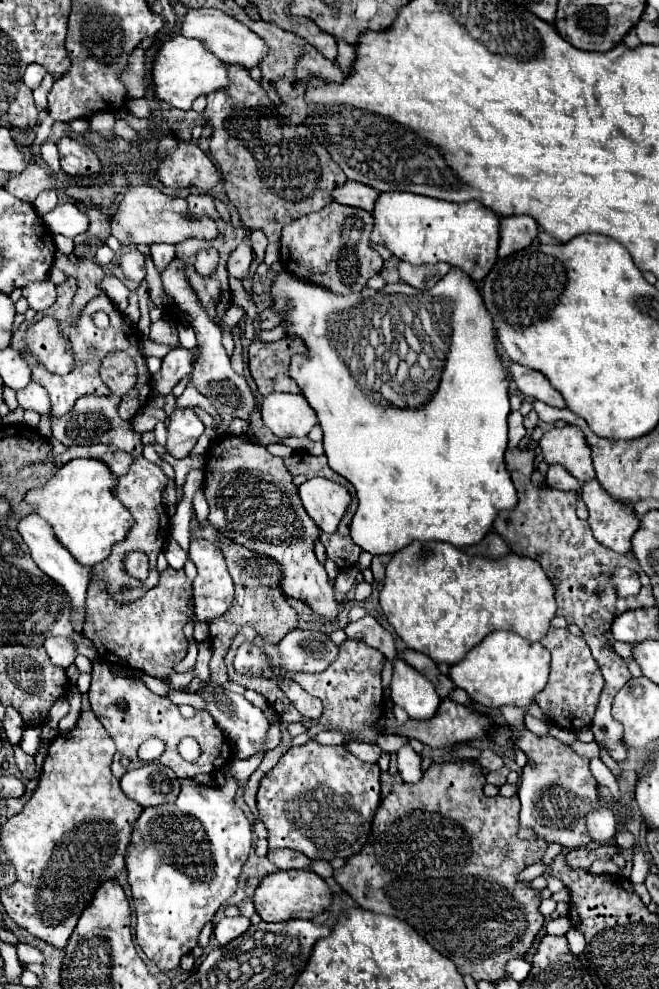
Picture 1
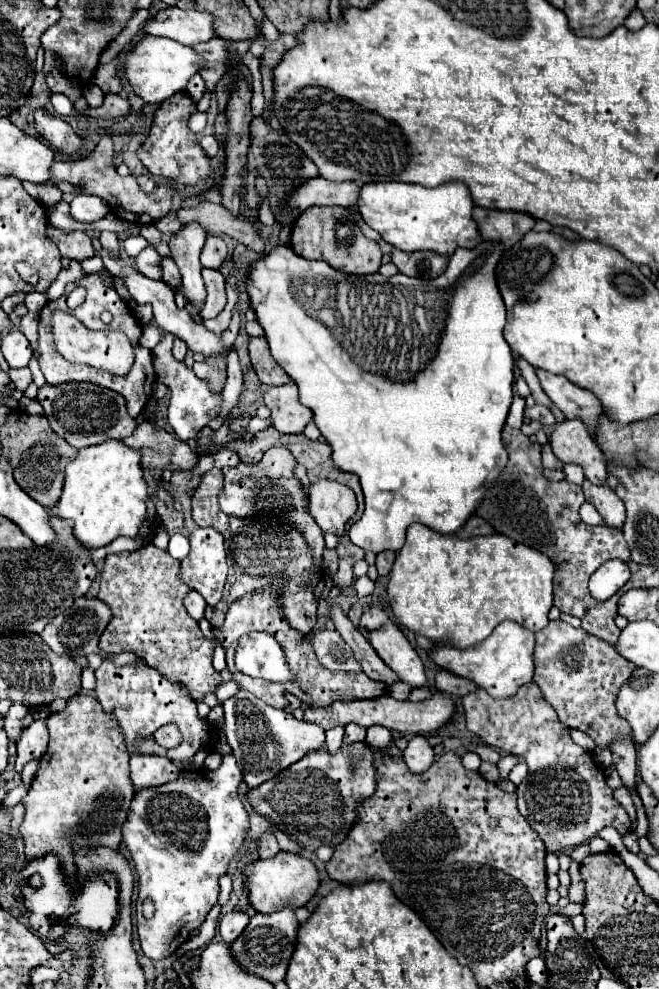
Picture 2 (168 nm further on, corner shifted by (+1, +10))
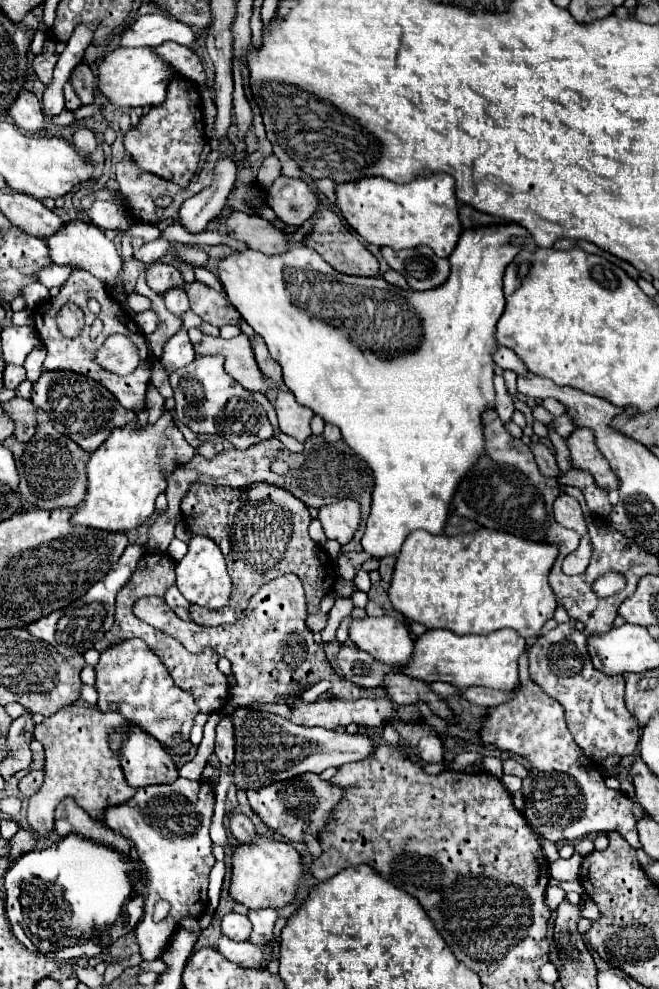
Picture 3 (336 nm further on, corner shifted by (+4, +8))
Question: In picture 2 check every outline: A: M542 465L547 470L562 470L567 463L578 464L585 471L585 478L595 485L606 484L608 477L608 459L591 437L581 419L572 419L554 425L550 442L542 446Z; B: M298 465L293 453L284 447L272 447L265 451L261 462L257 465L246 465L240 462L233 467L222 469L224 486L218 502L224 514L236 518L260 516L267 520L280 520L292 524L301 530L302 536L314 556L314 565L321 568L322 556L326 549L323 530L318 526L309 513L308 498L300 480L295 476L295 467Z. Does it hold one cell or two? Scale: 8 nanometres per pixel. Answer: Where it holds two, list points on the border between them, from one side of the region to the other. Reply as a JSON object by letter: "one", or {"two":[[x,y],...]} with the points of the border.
{"A":{"two":[[549,442],[551,450],[564,463]]},"B":"one"}

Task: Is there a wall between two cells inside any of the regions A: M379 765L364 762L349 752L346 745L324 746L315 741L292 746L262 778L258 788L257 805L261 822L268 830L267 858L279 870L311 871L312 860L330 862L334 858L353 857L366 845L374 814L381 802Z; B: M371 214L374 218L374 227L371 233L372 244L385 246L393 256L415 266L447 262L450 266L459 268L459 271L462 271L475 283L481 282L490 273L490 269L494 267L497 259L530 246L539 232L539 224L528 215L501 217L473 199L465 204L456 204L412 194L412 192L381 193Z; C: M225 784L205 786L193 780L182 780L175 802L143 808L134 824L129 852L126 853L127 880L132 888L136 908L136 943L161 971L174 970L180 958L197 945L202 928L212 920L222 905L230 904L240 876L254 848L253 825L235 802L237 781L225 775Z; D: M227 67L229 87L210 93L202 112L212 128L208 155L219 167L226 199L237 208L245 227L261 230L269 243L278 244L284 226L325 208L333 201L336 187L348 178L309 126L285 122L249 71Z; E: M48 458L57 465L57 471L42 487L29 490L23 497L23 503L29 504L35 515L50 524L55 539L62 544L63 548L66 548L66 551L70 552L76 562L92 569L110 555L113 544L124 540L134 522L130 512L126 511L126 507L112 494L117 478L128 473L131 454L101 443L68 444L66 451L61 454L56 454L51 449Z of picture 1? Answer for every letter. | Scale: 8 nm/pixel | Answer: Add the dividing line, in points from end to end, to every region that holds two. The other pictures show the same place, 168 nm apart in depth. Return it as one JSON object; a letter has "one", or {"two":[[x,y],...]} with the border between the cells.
{"A":{"two":[[269,851],[276,848],[297,849],[311,860]]},"B":{"two":[[500,216],[497,247],[497,255],[499,257]]},"C":"one","D":"one","E":{"two":[[57,467],[70,459],[87,457],[100,460],[117,477]]}}

